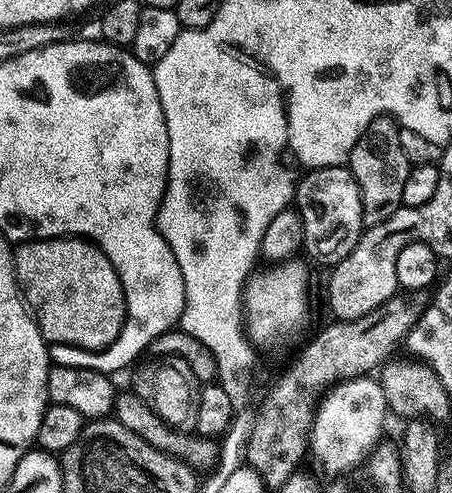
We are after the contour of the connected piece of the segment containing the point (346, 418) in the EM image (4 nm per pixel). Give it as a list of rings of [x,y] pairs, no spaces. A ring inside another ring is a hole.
[[[367,376],[336,383],[321,395],[314,412],[313,433],[334,434],[335,438],[334,446],[326,442],[319,448],[319,456],[342,470],[348,469],[350,462],[365,463],[383,441],[381,438],[386,430],[386,418],[388,411],[381,381]]]

